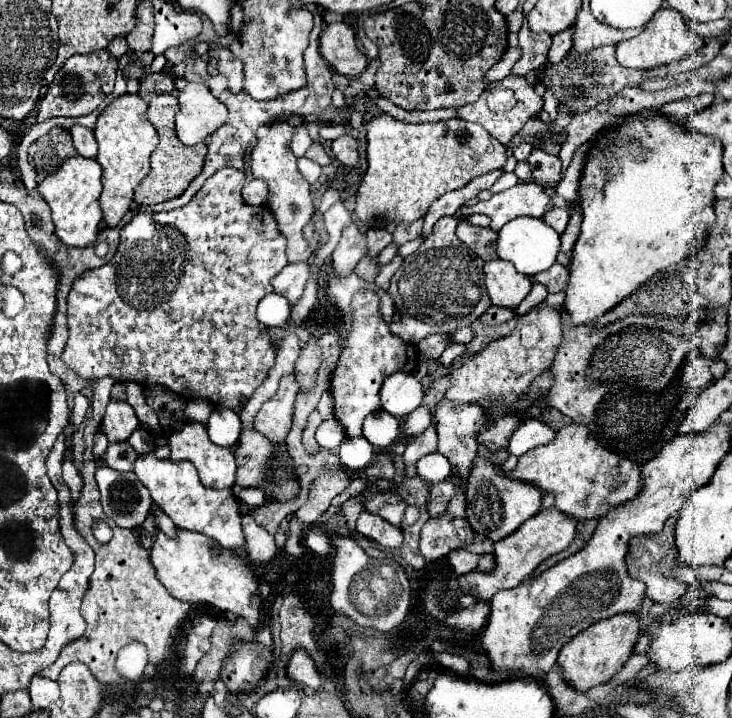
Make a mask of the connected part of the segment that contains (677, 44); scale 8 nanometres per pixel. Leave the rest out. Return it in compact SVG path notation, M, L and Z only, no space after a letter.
M666 7L662 11L656 11L654 19L650 19L650 23L644 27L644 31L638 37L616 45L616 59L622 67L654 69L654 67L672 63L688 53L698 51L698 47L702 47L702 43L704 41L690 27L686 27L686 23L682 21L682 15L678 15L678 11Z

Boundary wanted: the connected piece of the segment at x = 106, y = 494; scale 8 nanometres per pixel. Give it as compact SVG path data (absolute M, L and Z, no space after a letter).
M100 465L96 469L96 481L98 481L100 493L102 493L104 513L110 519L114 519L118 527L134 529L134 527L140 527L146 521L150 507L152 507L152 499L150 499L150 493L146 491L146 487L138 481L138 477L134 473L120 473L120 471L114 471L106 465Z

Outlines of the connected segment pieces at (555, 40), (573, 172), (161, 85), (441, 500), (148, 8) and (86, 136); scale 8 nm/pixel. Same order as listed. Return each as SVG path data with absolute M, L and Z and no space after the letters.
M568 29L568 31L562 31L562 33L552 37L552 47L550 47L550 53L548 53L550 65L556 65L566 57L566 53L572 47L572 33L574 33L574 29Z
M590 143L582 145L582 147L574 153L574 157L572 157L572 163L570 163L568 171L564 173L562 181L560 181L560 183L558 183L558 187L556 187L556 195L558 195L558 197L562 197L568 205L574 205L574 203L578 201L578 197L576 197L576 195L578 195L578 181L580 181L580 175L582 175L584 157L586 157L588 147L590 147Z
M150 73L140 83L140 95L144 93L172 93L174 91L174 79L168 73Z
M448 479L438 483L438 485L432 485L430 487L430 497L428 497L428 501L430 501L430 507L428 507L430 517L442 515L446 511L448 501L454 497L454 493L456 493L456 489Z
M140 1L136 11L136 25L126 35L130 51L150 51L152 47L152 31L154 31L154 13L152 13L152 1Z
M74 125L70 129L70 135L72 135L72 141L74 141L74 147L78 151L78 155L82 157L96 157L96 139L94 139L94 133L92 129L88 127L82 127L82 125Z

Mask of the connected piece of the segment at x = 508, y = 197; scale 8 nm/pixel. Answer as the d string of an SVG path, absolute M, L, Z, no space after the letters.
M528 181L528 183L518 183L506 191L494 193L486 201L478 201L476 205L462 205L460 215L470 217L472 213L484 213L490 217L490 227L494 231L500 231L508 221L528 215L528 217L542 217L550 205L548 193Z

